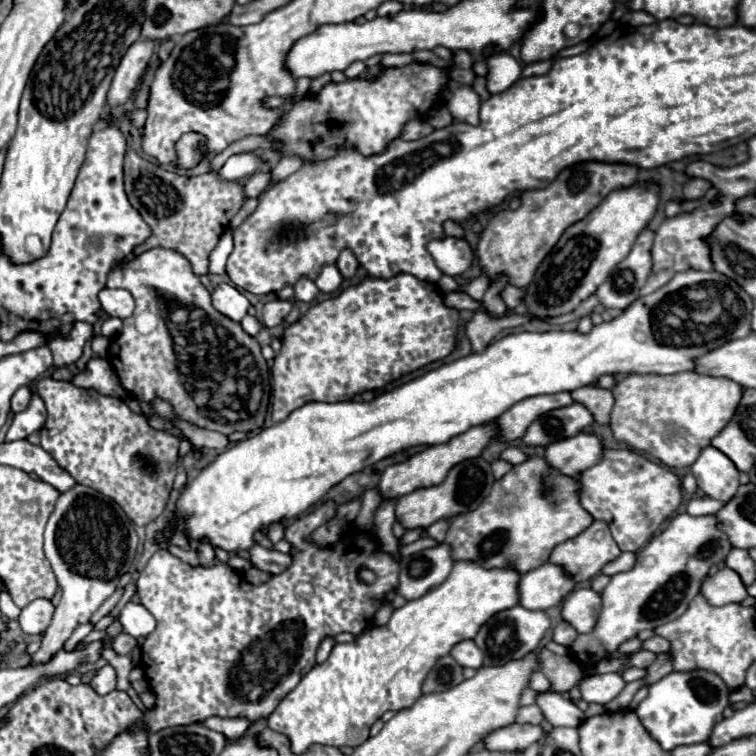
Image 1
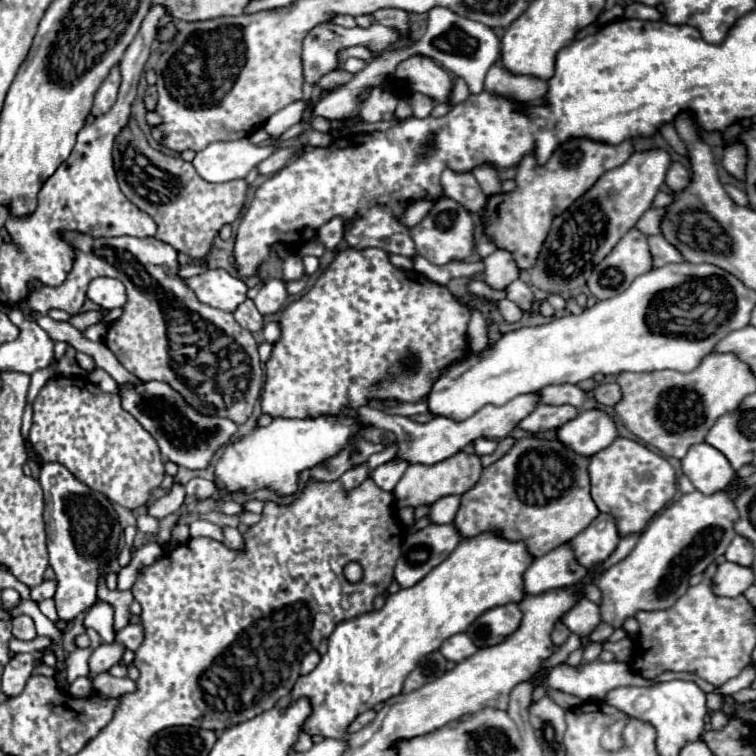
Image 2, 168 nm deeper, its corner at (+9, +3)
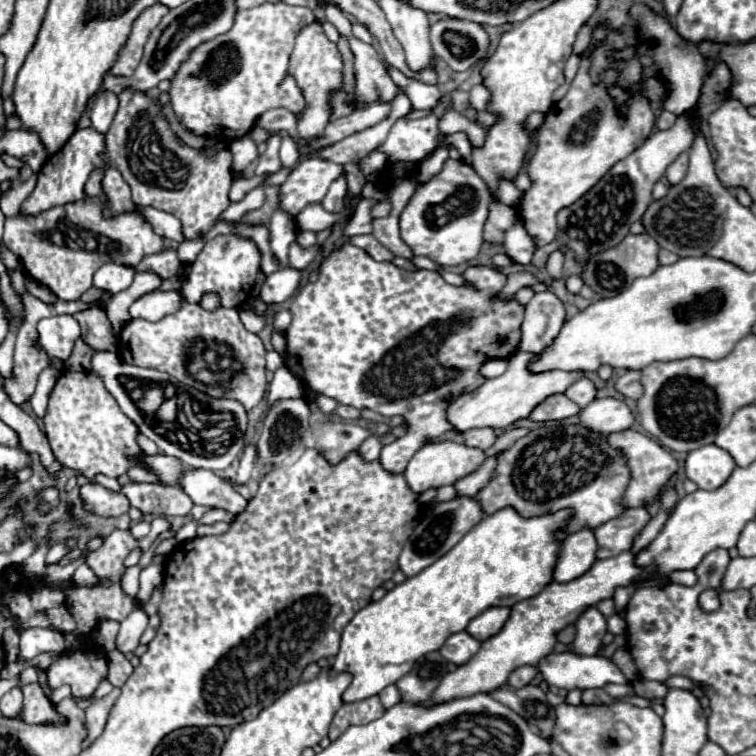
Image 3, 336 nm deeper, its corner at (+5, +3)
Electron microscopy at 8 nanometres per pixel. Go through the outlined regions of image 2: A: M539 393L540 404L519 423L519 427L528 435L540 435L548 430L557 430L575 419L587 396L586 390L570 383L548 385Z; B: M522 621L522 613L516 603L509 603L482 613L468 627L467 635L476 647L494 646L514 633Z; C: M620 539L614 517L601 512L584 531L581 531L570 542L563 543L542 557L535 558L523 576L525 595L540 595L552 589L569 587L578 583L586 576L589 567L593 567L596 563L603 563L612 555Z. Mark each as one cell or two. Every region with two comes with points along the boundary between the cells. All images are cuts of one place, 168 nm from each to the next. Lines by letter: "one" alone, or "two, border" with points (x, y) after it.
A: two, border (540, 404), (542, 402), (557, 405), (571, 404), (579, 409)
B: one
C: two, border (569, 542), (575, 558), (587, 569)

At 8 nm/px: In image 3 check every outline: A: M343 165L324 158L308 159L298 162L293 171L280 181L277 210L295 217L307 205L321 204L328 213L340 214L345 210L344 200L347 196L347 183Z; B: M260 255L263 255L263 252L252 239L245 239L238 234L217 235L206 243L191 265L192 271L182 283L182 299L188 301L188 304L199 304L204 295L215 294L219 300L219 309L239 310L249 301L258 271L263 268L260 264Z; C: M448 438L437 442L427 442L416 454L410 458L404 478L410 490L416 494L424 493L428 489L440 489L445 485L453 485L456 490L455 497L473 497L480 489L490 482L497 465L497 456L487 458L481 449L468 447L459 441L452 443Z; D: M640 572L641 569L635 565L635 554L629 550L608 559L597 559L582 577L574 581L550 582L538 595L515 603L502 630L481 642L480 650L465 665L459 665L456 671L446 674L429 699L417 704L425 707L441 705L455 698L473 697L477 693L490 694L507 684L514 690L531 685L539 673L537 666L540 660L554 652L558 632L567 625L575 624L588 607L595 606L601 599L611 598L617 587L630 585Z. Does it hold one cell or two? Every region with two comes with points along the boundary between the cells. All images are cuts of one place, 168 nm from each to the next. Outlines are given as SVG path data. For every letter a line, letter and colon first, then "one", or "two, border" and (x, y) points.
A: two, border (344, 174), (340, 175), (328, 187), (321, 203)
B: one
C: two, border (487, 458), (476, 470), (462, 477), (453, 486)
D: two, border (536, 666), (533, 664), (518, 666), (509, 675), (507, 683)

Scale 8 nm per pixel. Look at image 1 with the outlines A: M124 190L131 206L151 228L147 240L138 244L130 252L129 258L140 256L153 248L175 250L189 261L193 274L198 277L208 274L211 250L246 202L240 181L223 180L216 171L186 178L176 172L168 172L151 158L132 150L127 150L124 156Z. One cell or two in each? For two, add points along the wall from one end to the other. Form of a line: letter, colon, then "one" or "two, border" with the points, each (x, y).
A: one

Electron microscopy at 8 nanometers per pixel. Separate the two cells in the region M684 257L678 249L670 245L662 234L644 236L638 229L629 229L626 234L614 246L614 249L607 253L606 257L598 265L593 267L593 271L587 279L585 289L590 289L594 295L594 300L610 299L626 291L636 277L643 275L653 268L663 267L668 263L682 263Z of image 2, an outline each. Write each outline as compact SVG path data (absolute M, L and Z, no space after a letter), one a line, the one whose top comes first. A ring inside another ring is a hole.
M629 229L626 234L614 246L614 249L607 253L606 257L598 265L593 267L593 271L587 279L585 289L590 289L594 295L594 300L610 299L626 291L636 277L643 275L653 269L653 258L649 250L647 236L638 229Z
M662 234L647 236L647 241L653 258L653 268L663 267L668 263L682 263L685 260L678 249L670 245Z

